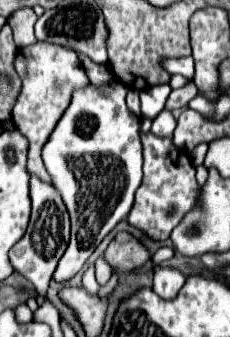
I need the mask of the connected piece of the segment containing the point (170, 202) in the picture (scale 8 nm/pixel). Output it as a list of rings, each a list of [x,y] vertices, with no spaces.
[[[140,132],[140,140],[144,146],[144,178],[140,188],[136,190],[134,206],[128,214],[128,224],[144,232],[148,238],[164,242],[170,232],[180,224],[180,220],[198,204],[200,188],[194,178],[194,164],[186,152],[180,152],[172,144],[172,138],[160,138],[152,132]]]

